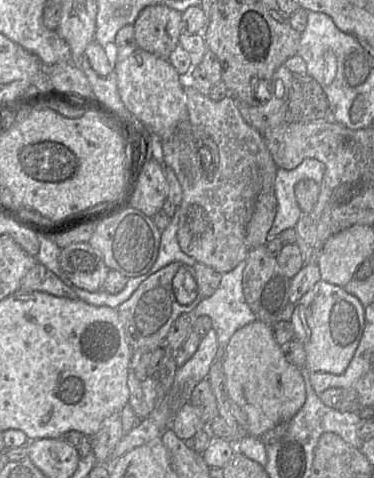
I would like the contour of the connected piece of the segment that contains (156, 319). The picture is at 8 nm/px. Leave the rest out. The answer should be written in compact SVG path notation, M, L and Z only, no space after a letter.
M172 262L150 275L126 301L116 308L126 340L133 351L138 348L156 349L165 341L173 322L181 314L192 311L203 299L198 288L197 296L190 304L183 305L178 302L173 292L172 280L179 268L185 268L190 274L195 274L193 266L183 262Z

